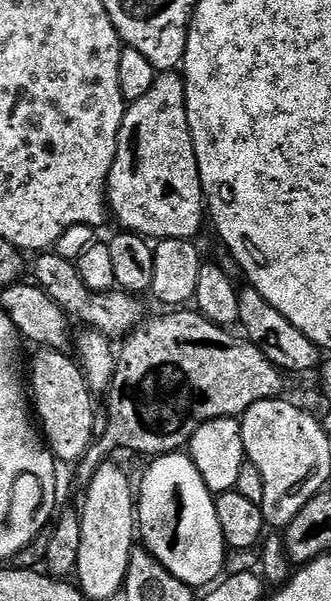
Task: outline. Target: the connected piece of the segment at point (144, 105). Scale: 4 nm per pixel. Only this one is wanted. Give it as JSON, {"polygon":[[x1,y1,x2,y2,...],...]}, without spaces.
{"polygon":[[160,72,148,93,126,106,119,132,117,155,107,176,106,199,110,216,116,217,123,224,120,226,124,230,137,233,140,237,154,239,156,242,169,239,189,241,198,238,198,233,202,231,203,221,205,225,203,184,187,118,185,83,178,72]]}

